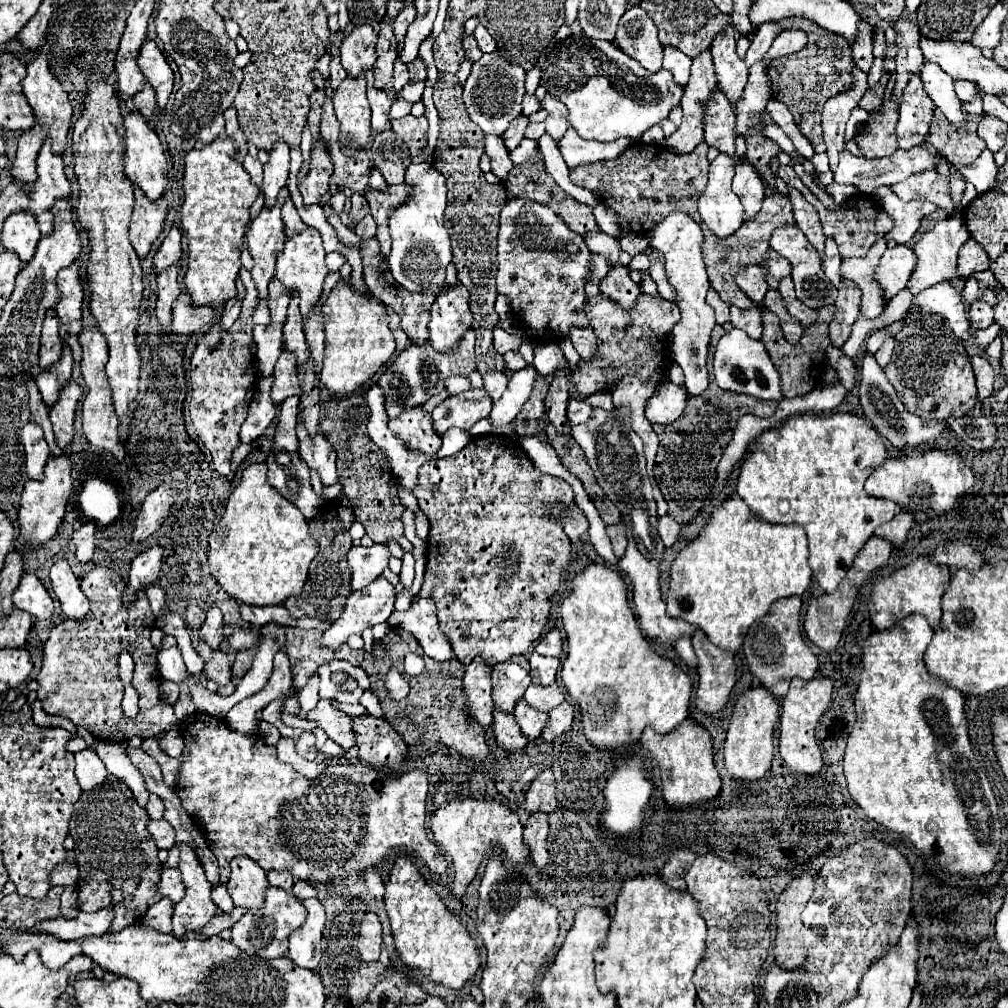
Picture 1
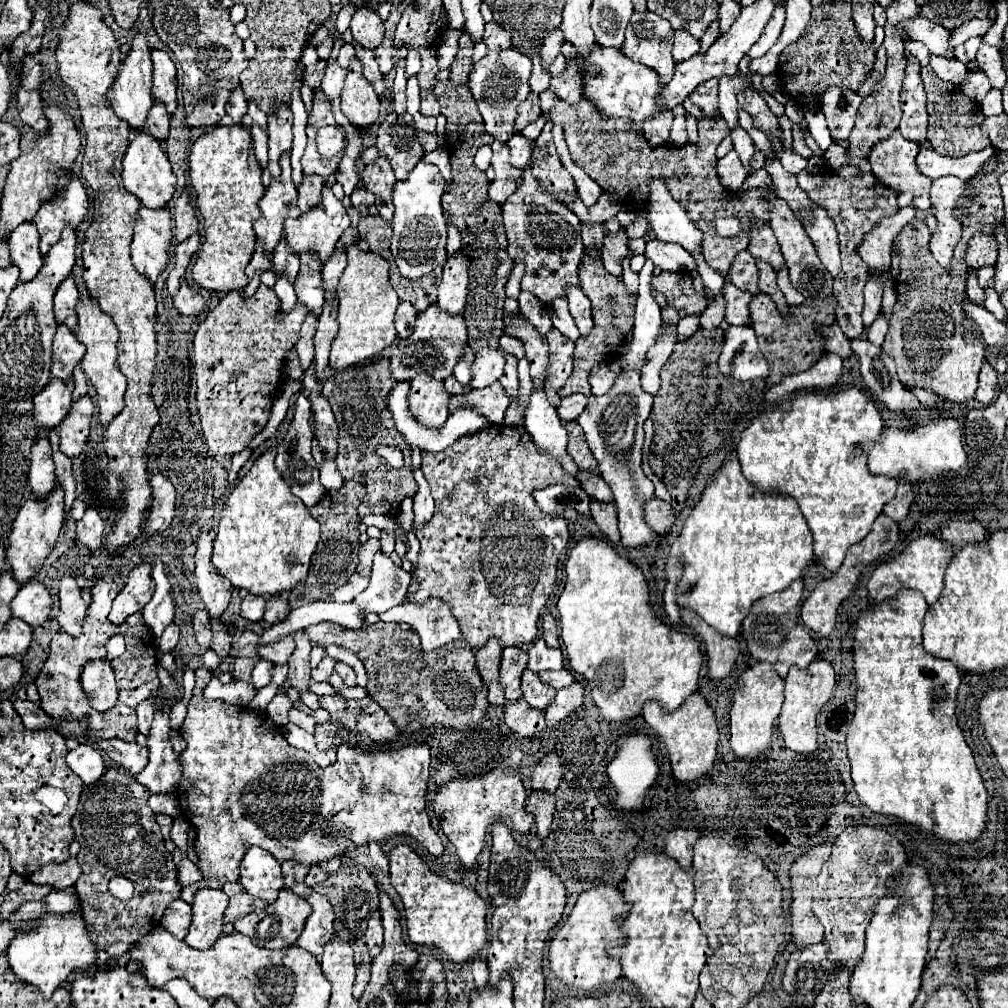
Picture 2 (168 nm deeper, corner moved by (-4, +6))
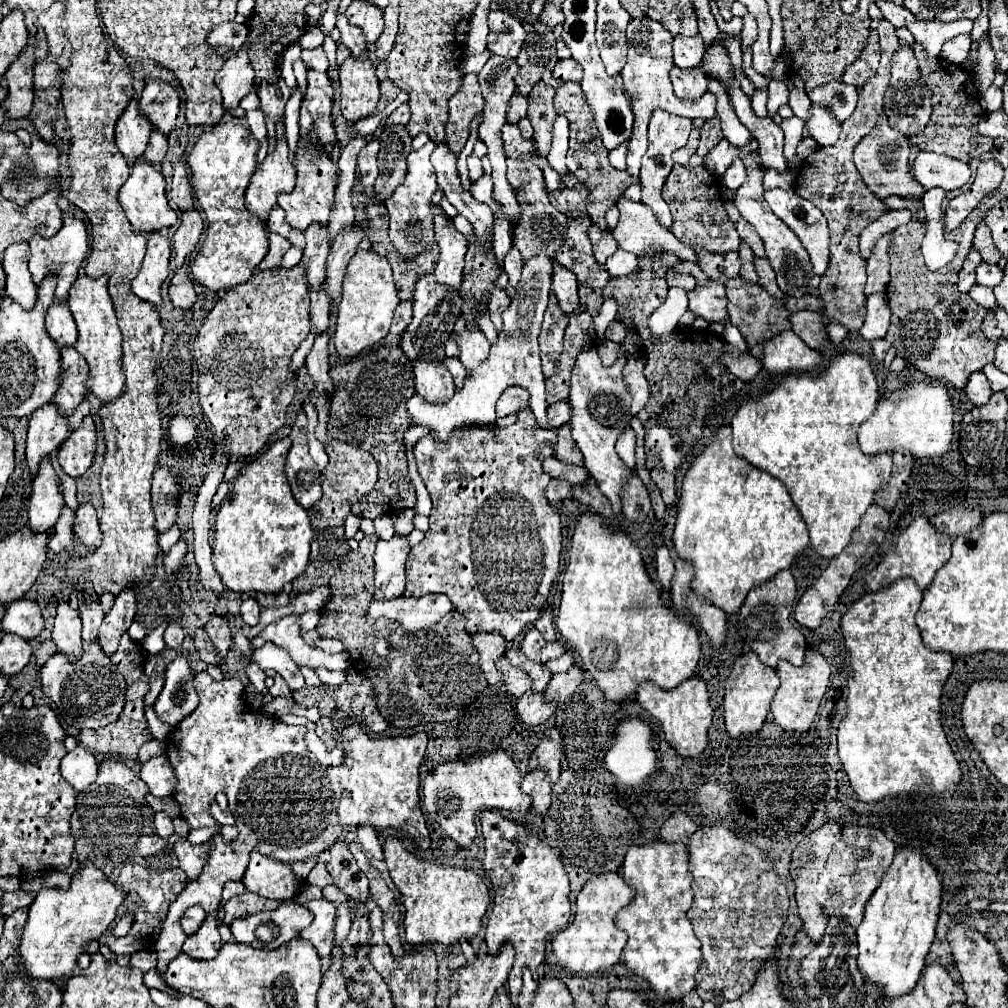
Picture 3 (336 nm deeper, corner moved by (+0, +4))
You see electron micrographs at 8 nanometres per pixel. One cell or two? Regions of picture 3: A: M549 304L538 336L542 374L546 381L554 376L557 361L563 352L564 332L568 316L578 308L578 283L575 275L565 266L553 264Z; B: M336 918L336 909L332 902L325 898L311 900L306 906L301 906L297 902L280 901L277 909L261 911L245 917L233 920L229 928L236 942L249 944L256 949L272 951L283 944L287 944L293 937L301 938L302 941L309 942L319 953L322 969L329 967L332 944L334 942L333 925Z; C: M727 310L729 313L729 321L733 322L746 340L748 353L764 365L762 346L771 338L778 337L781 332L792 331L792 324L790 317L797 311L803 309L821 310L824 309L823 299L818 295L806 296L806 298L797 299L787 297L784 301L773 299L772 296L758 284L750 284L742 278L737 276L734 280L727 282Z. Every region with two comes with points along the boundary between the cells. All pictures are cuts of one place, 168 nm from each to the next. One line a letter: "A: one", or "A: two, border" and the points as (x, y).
A: two, border (552, 292), (557, 305), (567, 317)
B: two, border (306, 906), (312, 913), (313, 918), (298, 936)
C: one

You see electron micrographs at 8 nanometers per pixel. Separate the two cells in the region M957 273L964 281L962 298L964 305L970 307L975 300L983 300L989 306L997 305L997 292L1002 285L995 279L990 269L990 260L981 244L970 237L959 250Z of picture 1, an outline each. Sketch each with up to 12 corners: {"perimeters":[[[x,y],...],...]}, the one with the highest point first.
{"perimeters":[[[973,237],[961,246],[957,273],[962,280],[990,270],[987,252]],[[991,269],[976,272],[963,281],[967,308],[979,299],[997,305],[1002,285]]]}

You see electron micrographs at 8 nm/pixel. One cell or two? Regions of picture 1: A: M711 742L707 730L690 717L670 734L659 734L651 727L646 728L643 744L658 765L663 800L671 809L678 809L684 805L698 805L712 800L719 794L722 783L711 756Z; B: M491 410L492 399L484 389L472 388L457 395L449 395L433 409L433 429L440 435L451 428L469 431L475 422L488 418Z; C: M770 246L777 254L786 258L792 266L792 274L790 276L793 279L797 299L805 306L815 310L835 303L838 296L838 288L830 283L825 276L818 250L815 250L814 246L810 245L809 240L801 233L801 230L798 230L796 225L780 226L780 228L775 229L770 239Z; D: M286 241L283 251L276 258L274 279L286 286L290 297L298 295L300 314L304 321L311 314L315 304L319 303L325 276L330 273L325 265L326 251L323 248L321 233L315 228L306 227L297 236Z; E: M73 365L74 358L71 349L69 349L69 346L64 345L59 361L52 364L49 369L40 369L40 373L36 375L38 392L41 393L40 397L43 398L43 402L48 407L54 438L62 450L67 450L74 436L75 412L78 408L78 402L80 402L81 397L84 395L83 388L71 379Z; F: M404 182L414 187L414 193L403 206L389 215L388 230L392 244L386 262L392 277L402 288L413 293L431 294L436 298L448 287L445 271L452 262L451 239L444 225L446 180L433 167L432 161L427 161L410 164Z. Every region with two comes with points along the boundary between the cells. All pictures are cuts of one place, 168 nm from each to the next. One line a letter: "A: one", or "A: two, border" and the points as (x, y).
A: one
B: one
C: one
D: one
E: two, border (70, 378), (59, 390), (56, 400), (48, 407)
F: one

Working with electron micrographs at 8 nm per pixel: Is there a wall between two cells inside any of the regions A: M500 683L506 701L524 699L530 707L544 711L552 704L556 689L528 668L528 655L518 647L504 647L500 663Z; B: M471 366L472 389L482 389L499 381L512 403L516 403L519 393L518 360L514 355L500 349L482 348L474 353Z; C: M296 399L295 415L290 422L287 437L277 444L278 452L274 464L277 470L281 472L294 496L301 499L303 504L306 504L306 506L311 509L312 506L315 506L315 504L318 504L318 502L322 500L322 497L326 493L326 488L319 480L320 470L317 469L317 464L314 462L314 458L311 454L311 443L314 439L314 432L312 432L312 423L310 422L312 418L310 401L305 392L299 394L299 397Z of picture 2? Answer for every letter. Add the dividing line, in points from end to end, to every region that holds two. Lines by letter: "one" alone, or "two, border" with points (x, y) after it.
A: two, border (527, 666), (522, 671), (520, 680), (522, 698)
B: two, border (505, 353), (502, 374), (497, 380)
C: one

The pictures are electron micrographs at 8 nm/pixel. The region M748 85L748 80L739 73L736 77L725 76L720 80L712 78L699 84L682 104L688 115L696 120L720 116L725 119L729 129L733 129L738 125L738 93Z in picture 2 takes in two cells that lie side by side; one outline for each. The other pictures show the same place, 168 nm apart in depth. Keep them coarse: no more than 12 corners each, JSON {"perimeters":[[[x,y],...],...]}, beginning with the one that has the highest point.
{"perimeters":[[[739,73],[718,83],[718,113],[738,125],[738,93],[749,82]],[[718,83],[699,84],[683,107],[696,120],[716,119]]]}

